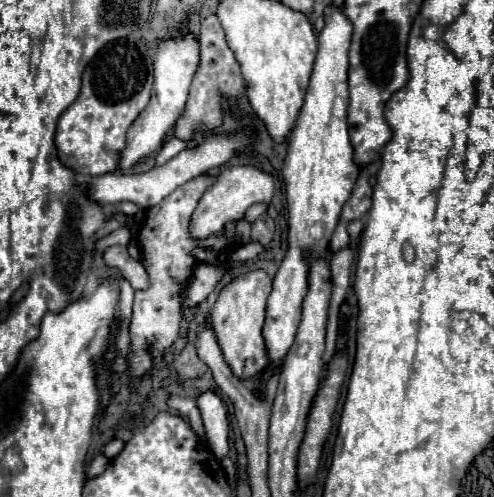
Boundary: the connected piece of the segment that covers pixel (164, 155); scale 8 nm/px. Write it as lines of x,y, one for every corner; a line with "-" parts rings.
170,138
170,140
164,142
164,146
158,150
158,154
156,154
156,166
166,164
166,162
168,162
170,158
174,158
180,150
190,148
190,146
196,146
196,140
184,142
184,140
180,140
180,138

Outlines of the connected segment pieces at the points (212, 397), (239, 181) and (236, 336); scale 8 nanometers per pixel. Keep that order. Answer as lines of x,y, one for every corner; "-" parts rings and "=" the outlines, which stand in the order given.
212,390
204,392
198,396
196,400
202,420
204,420
204,428
206,428
206,438
210,444
210,450
222,458
228,452
228,412
224,402
220,400
220,396
=
244,164
244,166
230,166
218,174
218,180
206,194
200,198
198,208
192,214
190,234
194,238
206,238
210,234
220,232
228,222
244,218
244,212
254,202
270,202
274,194
274,176
262,170
258,164
=
254,270
226,288
222,288
214,310
212,310
212,330
222,348
222,354
236,378
254,378
262,374
268,366
268,348
262,336
262,328
266,322
266,300
272,292
272,280
264,270

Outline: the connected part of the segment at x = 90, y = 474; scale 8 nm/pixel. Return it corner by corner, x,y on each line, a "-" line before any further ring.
103,454
96,456
90,463
86,472
88,479
96,477
104,472
104,468
107,467
109,463
108,458

